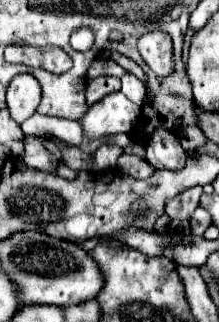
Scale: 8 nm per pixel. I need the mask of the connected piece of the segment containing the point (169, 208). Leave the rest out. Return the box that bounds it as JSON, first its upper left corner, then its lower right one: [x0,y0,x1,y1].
[164,185,202,219]

